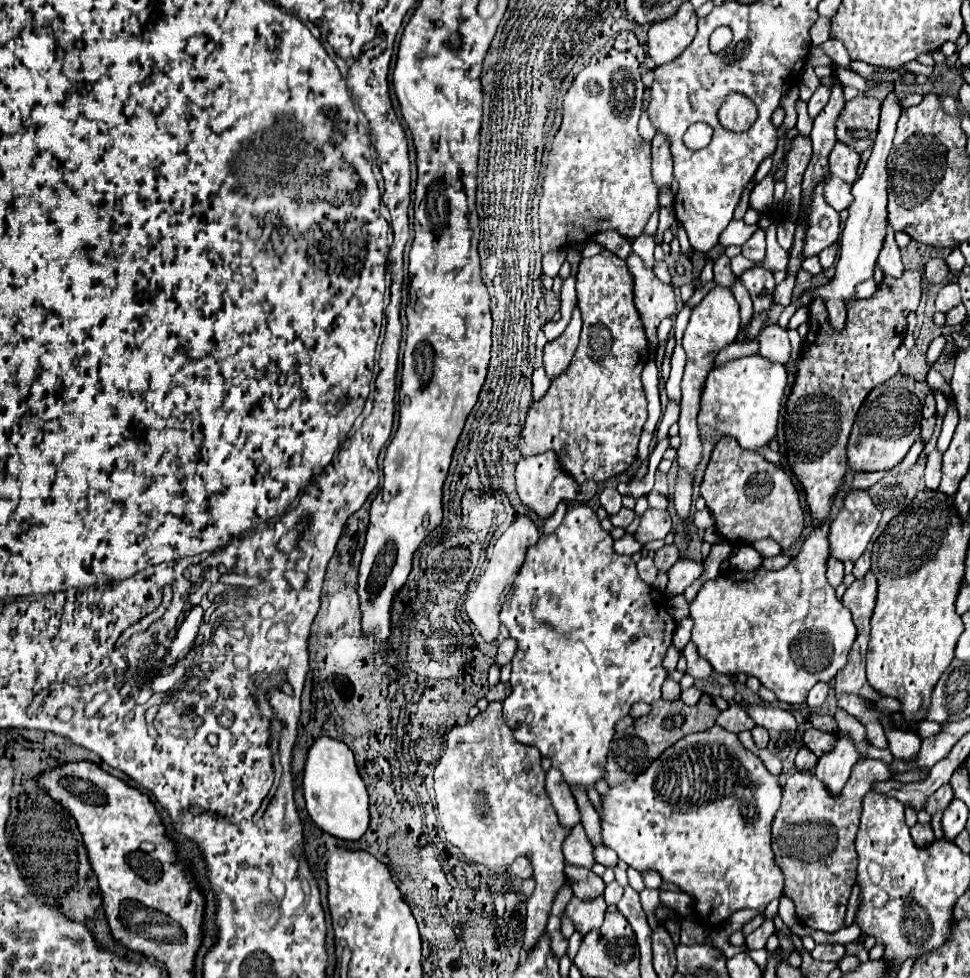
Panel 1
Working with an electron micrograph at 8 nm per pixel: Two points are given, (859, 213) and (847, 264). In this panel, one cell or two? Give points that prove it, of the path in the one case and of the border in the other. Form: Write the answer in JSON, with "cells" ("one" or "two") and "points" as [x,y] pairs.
{"cells":"one","points":[[856,239]]}

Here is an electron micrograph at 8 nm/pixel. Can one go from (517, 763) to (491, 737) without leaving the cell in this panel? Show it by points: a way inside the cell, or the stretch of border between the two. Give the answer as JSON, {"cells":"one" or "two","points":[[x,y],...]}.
{"cells":"one","points":[[494,758]]}

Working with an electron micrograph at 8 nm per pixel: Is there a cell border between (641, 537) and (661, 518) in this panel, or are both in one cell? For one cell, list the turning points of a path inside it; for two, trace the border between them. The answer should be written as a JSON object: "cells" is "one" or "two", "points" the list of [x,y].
{"cells":"one","points":[[648,526]]}

